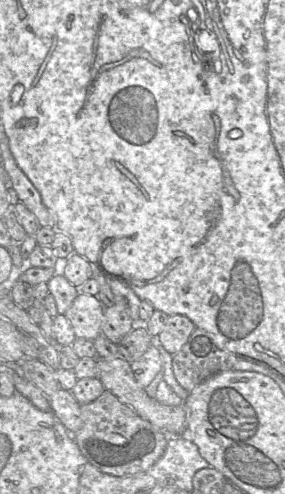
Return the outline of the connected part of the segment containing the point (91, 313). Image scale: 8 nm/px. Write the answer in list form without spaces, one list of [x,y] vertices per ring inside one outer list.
[[[79,293],[64,315],[76,337],[94,341],[102,334],[104,306],[97,296]]]

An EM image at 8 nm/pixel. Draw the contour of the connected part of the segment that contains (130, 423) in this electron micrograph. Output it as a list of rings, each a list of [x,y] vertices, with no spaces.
[[[105,391],[93,402],[81,405],[82,427],[72,434],[82,455],[99,471],[116,477],[147,471],[163,455],[168,435],[138,416]]]

